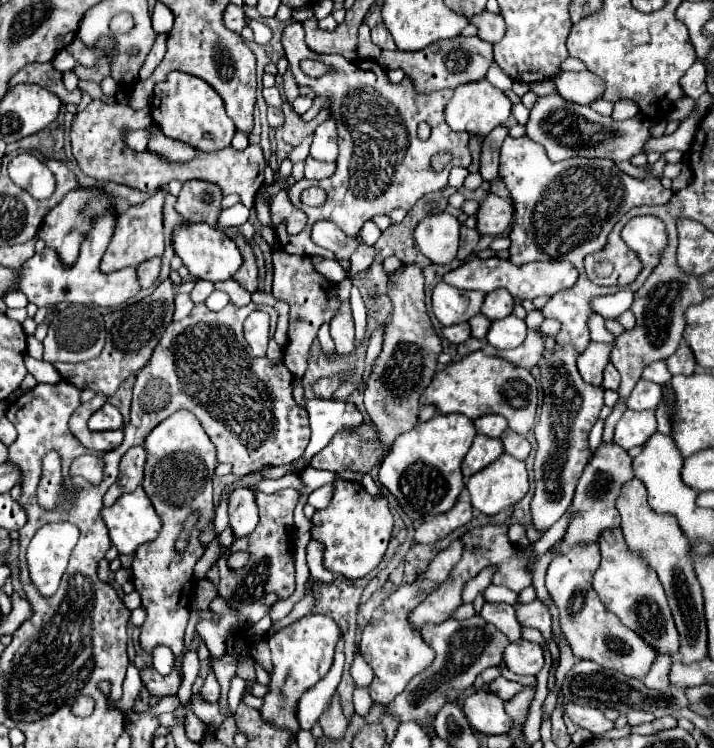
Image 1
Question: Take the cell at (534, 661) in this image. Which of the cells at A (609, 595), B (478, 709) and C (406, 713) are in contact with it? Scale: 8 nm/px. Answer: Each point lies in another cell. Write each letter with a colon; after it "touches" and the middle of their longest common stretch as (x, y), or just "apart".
A: apart
B: apart
C: touches (503, 652)

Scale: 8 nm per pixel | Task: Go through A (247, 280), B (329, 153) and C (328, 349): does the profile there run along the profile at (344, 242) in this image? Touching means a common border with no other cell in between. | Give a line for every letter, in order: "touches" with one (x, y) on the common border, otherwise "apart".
A: apart
B: apart
C: apart

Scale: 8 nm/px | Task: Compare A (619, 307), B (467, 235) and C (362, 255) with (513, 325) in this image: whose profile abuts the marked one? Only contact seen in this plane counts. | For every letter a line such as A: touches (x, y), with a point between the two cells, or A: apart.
A: apart
B: apart
C: apart

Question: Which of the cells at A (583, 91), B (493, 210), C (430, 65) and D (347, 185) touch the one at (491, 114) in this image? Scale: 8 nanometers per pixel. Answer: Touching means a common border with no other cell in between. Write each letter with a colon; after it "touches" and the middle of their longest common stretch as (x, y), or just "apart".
A: apart
B: apart
C: touches (469, 82)
D: touches (443, 114)

